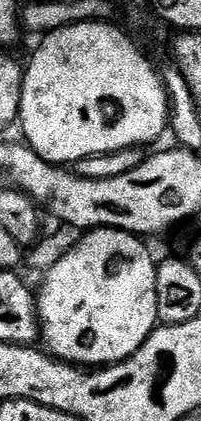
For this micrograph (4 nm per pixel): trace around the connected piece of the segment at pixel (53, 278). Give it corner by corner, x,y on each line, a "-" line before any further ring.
93,228
85,231
80,240
54,266
43,273
44,285
38,288
38,319
40,321
40,336
43,347
58,360
63,360
65,364
75,364
77,366
107,366
117,364
126,358
133,356
136,351
150,338
150,334
158,326
158,290
156,289
156,265
157,261
152,260
150,253
144,249
145,241
139,236
133,236
131,232
120,232
116,228

